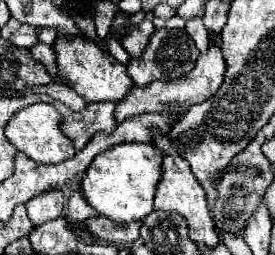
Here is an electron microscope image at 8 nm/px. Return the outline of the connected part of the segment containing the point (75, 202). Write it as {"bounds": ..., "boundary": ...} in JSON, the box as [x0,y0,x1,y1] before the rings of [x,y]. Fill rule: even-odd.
{"bounds":[64,193,94,223],"boundary":[[[74,193],[70,199],[68,199],[68,207],[66,207],[66,215],[64,219],[68,223],[84,223],[86,219],[94,217],[94,209],[90,209],[90,205],[86,205],[82,193]]]}

